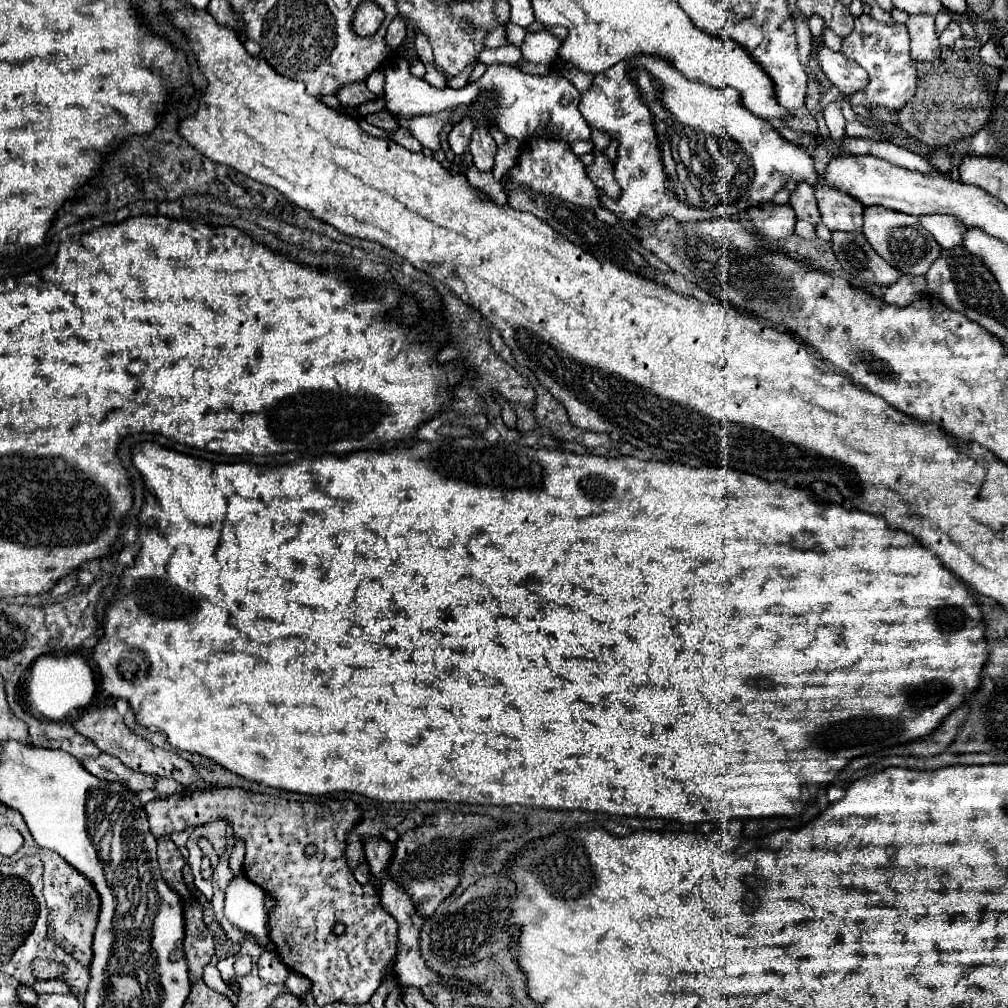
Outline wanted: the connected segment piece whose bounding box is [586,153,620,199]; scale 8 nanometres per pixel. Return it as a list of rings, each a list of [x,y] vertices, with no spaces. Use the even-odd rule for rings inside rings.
[[[598,153],[598,155],[594,157],[594,163],[592,163],[586,171],[588,171],[588,177],[592,179],[592,183],[594,183],[596,187],[600,187],[609,198],[620,198],[620,186],[616,179],[614,179],[612,165],[610,165],[608,159],[604,157],[604,153]]]

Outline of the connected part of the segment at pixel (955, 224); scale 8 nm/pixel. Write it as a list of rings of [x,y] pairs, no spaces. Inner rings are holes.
[[[924,215],[918,217],[918,221],[934,235],[934,239],[944,247],[952,249],[962,241],[962,225],[954,217],[944,217],[944,215]]]

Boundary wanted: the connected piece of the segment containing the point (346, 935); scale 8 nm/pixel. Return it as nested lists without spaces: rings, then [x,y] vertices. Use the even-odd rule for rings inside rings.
[[[240,787],[210,791],[196,791],[192,795],[170,795],[166,799],[154,799],[146,803],[146,815],[150,821],[150,831],[154,837],[170,835],[182,831],[190,825],[204,825],[212,819],[226,817],[234,825],[234,837],[246,841],[244,875],[278,899],[278,905],[268,915],[270,939],[276,945],[280,959],[296,973],[312,981],[312,995],[318,1005],[328,1005],[342,1001],[348,1005],[368,1003],[378,989],[384,971],[394,965],[396,953],[396,927],[398,923],[386,913],[378,903],[378,893],[372,883],[360,885],[344,859],[346,833],[360,819],[360,809],[350,799],[330,799],[322,801],[288,801],[264,793],[252,793]],[[306,845],[316,845],[314,855],[306,855]],[[334,925],[346,925],[342,935],[334,935]]]

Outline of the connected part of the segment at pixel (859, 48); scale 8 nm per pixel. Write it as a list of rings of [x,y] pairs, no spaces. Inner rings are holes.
[[[860,15],[856,19],[854,31],[844,39],[840,51],[868,71],[868,85],[856,91],[852,97],[842,97],[850,105],[862,105],[872,111],[884,107],[892,109],[894,113],[900,111],[914,97],[918,73],[916,63],[910,57],[910,37],[906,25],[882,25],[870,15]]]

